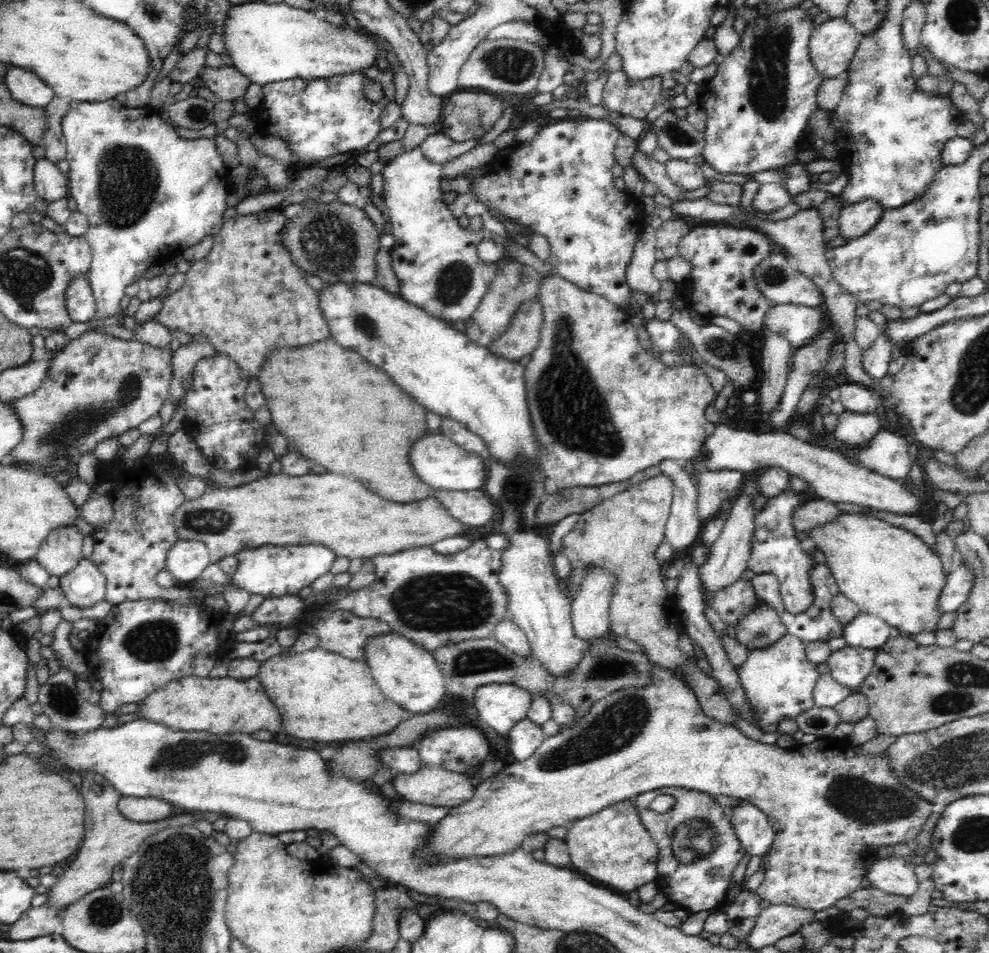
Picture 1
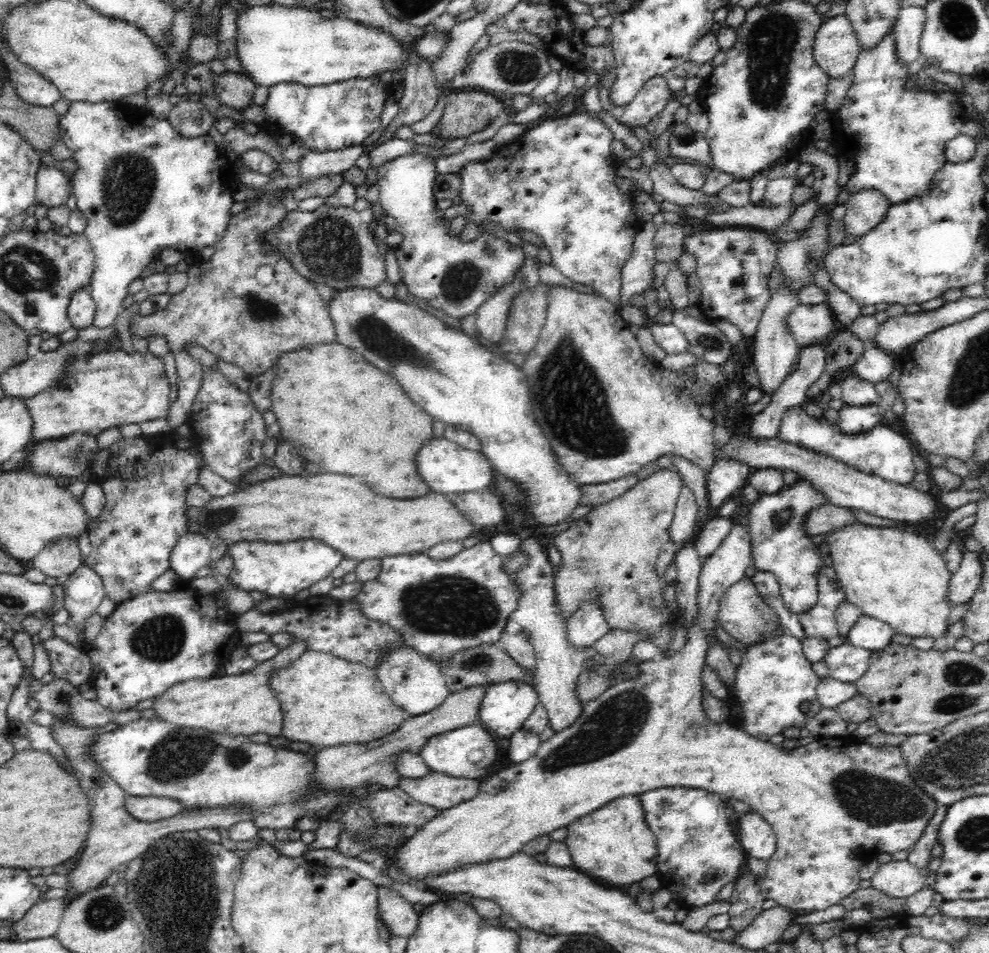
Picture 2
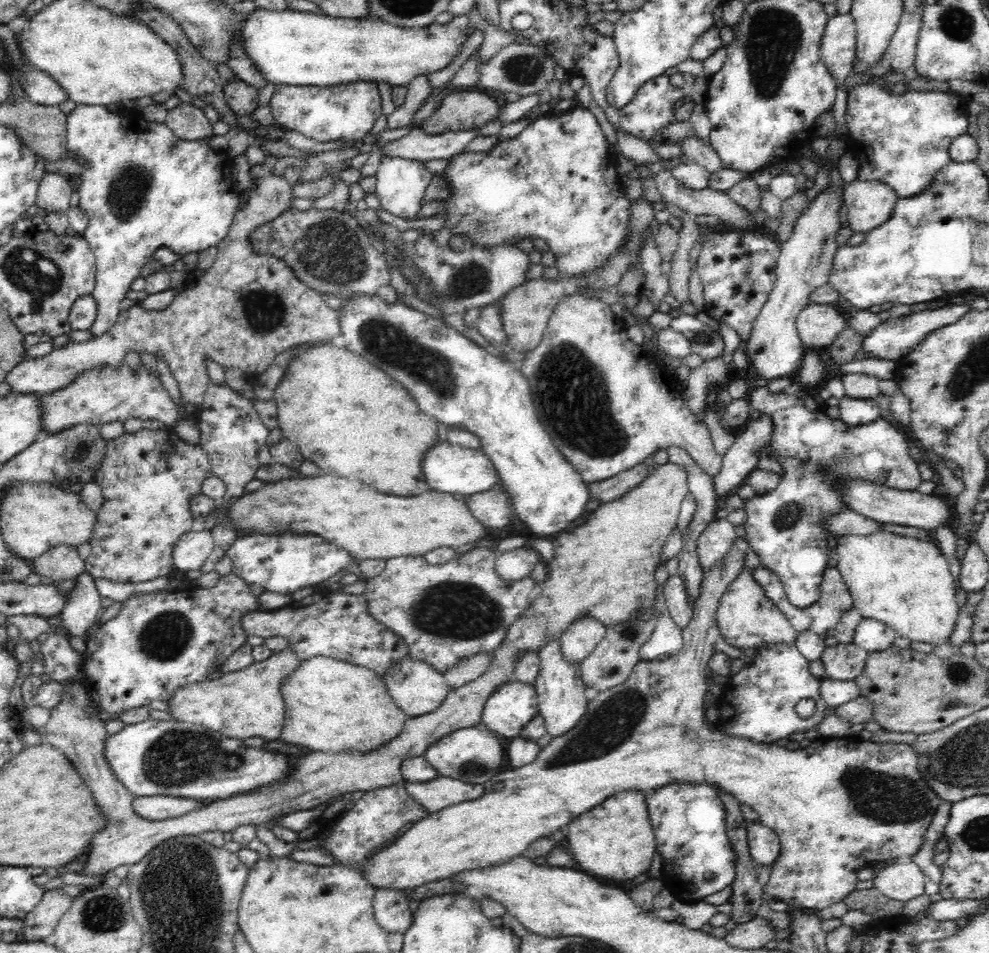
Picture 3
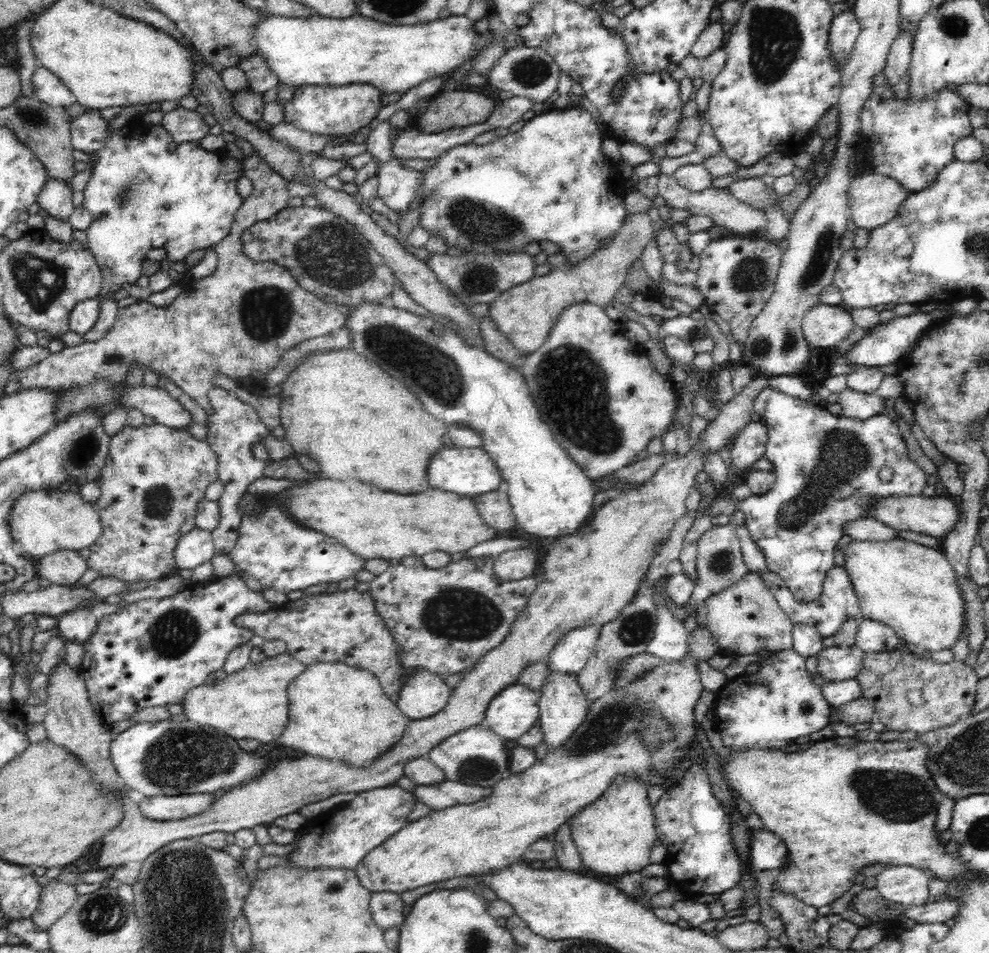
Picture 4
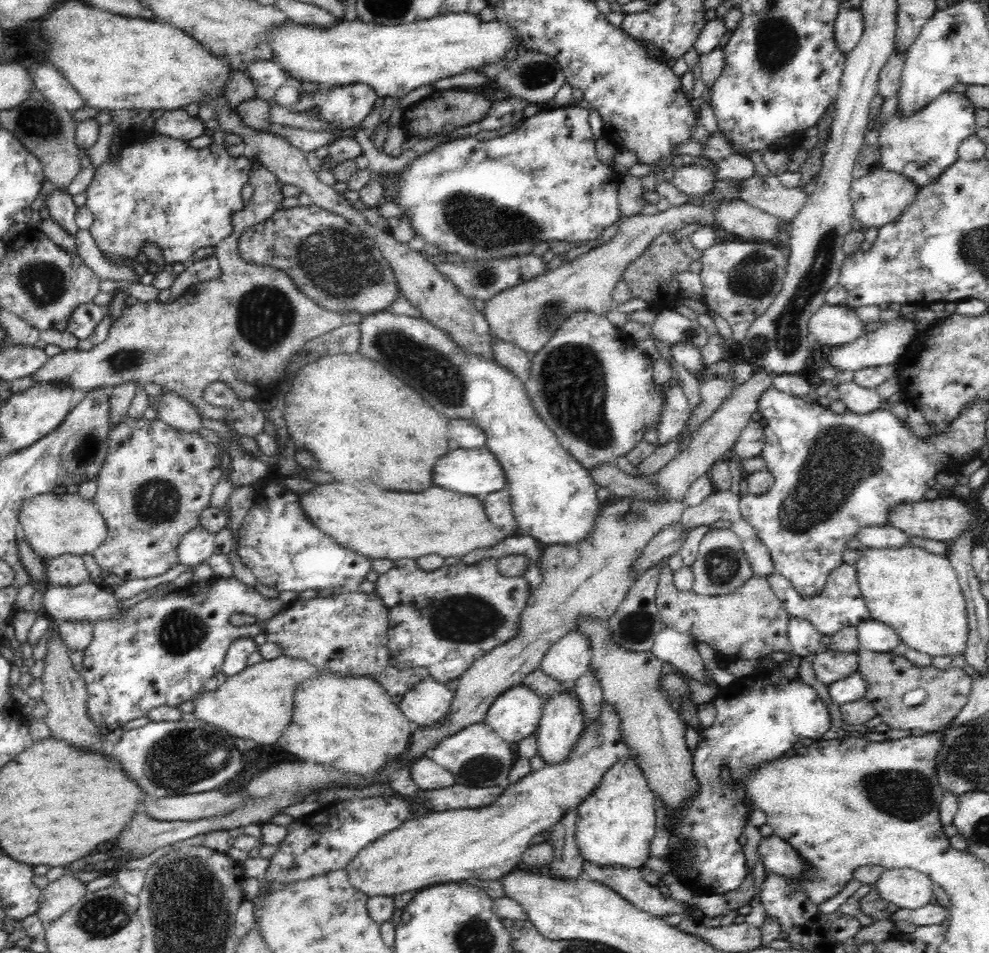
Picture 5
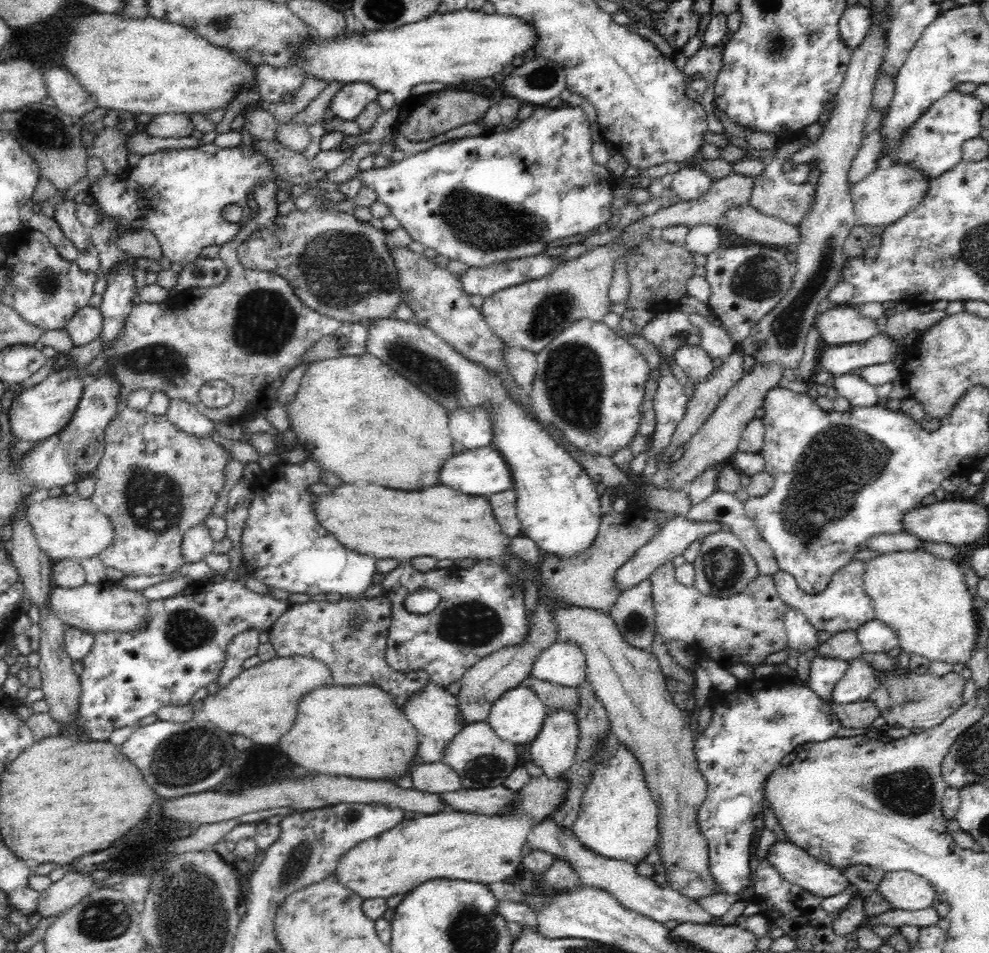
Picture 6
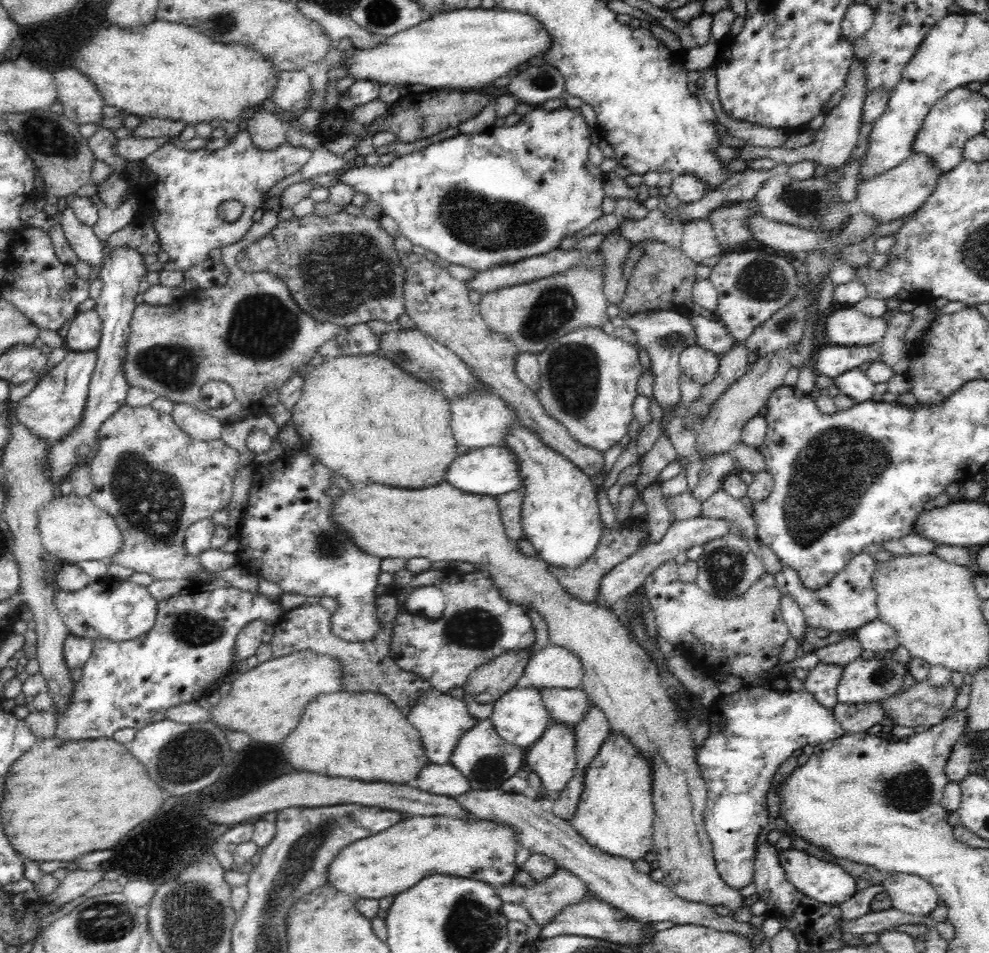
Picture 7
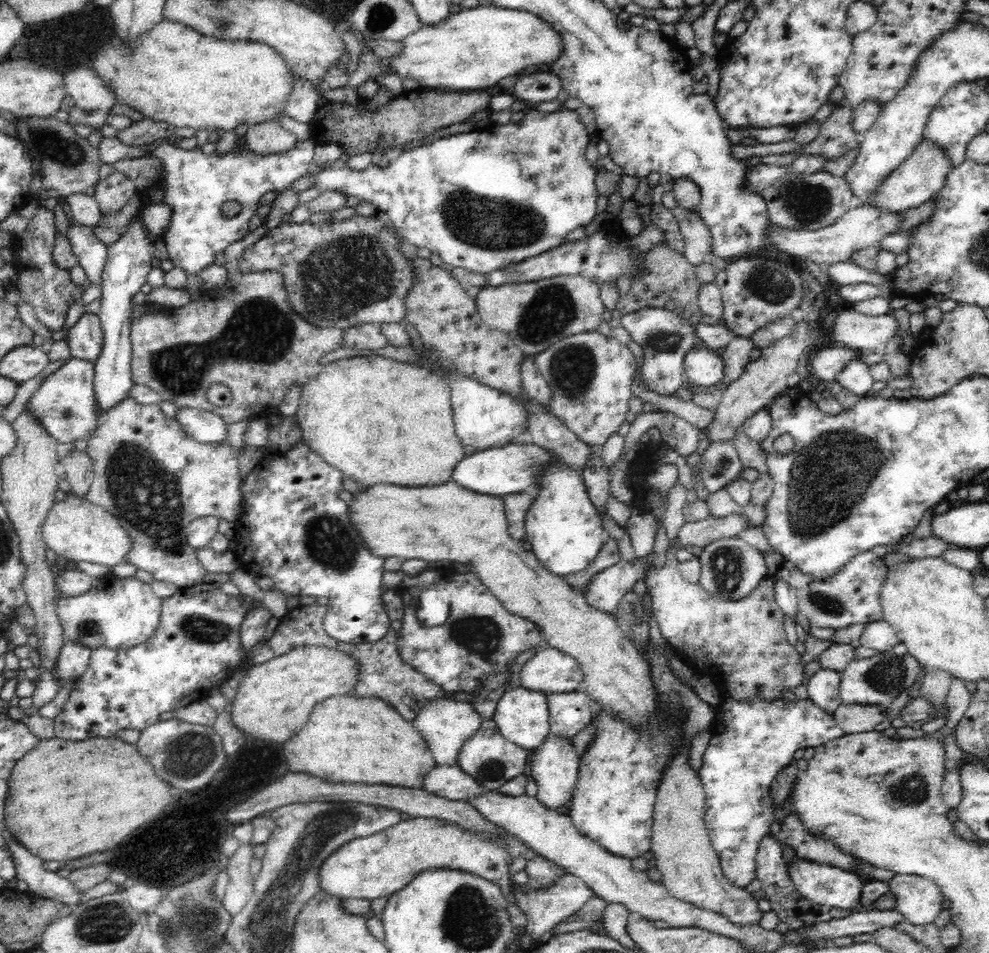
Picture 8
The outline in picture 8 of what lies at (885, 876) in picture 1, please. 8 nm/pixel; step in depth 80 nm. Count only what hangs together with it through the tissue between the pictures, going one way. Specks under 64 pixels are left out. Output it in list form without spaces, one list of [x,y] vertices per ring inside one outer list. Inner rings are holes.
[[[894,875],[888,882],[896,897],[895,909],[916,926],[934,923],[942,910],[944,895],[934,881],[918,875]]]

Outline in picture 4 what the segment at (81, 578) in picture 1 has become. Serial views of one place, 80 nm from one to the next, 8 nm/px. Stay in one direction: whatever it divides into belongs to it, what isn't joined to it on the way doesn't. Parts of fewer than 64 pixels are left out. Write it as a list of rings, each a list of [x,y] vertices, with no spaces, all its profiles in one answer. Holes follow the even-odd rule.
[[[87,605],[56,618],[58,621],[54,627],[56,633],[66,642],[86,643],[95,631],[97,621],[100,619],[100,616],[94,613],[94,606],[96,605],[92,607]]]

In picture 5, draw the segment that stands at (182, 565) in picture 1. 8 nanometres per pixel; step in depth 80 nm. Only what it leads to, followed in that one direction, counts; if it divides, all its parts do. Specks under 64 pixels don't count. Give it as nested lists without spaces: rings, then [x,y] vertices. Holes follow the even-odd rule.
[[[195,526],[187,532],[178,545],[178,562],[191,568],[204,567],[207,558],[214,554],[214,534],[208,532],[204,527]]]

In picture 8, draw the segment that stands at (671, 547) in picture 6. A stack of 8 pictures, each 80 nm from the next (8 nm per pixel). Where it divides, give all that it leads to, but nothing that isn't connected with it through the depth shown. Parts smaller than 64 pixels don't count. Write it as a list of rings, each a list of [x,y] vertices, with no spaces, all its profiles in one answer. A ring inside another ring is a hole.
[[[744,512],[729,514],[725,517],[711,516],[698,522],[684,522],[679,530],[679,542],[682,548],[692,545],[703,549],[716,540],[738,537],[740,532],[752,526]],[[653,552],[648,558],[620,560],[614,566],[606,567],[588,583],[584,599],[590,607],[614,614],[626,592],[633,590],[637,581],[645,579],[644,572],[653,568],[652,559]]]

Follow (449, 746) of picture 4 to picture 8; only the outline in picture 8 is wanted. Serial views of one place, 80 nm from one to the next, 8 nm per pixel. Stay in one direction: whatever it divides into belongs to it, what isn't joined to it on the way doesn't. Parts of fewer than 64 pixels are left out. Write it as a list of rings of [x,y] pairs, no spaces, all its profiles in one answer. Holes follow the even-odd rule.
[[[493,719],[483,720],[482,727],[474,736],[470,736],[458,754],[457,765],[470,776],[474,777],[484,790],[496,791],[505,782],[520,776],[528,768],[530,751],[506,740]]]

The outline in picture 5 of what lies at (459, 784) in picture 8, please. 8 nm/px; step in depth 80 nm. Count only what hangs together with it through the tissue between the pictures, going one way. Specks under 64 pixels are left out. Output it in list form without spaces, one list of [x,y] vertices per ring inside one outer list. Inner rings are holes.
[[[422,756],[414,761],[410,774],[420,792],[454,786],[456,777],[450,770],[438,765],[432,758]]]

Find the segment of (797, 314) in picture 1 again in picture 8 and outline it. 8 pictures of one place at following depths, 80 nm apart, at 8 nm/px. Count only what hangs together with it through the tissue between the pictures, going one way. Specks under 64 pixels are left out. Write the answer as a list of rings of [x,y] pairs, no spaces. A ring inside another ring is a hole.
[[[854,309],[838,313],[832,325],[832,338],[866,354],[882,351],[885,344],[896,338],[898,320],[892,313],[882,316],[862,314]]]

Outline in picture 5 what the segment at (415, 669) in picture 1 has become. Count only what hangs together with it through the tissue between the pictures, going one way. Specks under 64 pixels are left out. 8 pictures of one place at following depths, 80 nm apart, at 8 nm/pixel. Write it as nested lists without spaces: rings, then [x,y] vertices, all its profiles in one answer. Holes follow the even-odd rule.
[[[432,677],[422,678],[414,688],[410,688],[398,706],[401,712],[417,727],[428,729],[442,723],[451,712],[455,691]]]

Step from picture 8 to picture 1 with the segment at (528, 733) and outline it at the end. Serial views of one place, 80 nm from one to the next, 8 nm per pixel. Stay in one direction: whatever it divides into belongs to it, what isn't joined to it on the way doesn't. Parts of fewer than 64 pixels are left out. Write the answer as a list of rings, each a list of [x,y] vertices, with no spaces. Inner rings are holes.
[[[490,683],[474,689],[468,694],[474,708],[478,711],[480,718],[498,734],[508,735],[513,727],[527,718],[527,713],[532,704],[533,694],[512,683]]]

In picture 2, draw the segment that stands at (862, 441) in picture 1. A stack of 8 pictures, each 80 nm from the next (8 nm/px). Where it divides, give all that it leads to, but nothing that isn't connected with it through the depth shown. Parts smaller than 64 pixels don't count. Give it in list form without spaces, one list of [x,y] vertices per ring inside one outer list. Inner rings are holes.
[[[846,403],[839,410],[838,427],[842,433],[858,434],[874,428],[882,418],[883,413],[876,404],[866,406],[852,406]]]

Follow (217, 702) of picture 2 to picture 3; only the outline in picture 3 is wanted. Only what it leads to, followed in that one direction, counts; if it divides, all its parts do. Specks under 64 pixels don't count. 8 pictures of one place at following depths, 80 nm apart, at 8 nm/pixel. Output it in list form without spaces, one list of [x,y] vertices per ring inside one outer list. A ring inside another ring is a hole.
[[[288,648],[272,653],[264,662],[254,662],[242,670],[224,674],[219,679],[186,684],[178,688],[168,700],[168,713],[178,723],[206,726],[230,738],[260,736],[264,740],[276,740],[286,718],[280,686],[282,680],[292,674],[300,663],[296,653]]]

